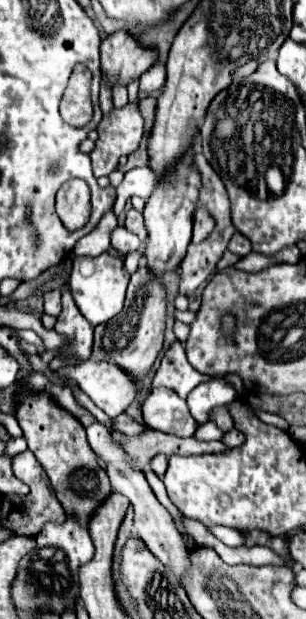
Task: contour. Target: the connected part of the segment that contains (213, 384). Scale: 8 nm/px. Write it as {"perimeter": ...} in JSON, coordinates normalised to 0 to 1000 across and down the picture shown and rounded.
{"perimeter":[[[699,607],[667,620],[647,620],[608,643],[621,669],[647,685],[680,682],[680,666],[706,656],[752,653],[771,643],[771,630],[758,620],[732,614],[732,607]]]}

